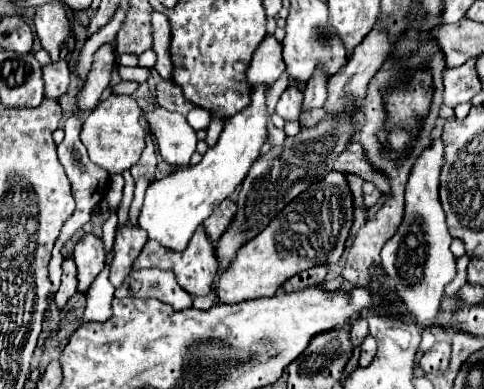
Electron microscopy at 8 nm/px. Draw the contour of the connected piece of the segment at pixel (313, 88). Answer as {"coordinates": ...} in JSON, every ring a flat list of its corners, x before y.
{"coordinates":[[317,67,317,71,313,73,313,79,309,79,309,83,305,87,303,109,323,107,323,103,327,99,327,83,329,83,329,75,323,73,323,67]]}

